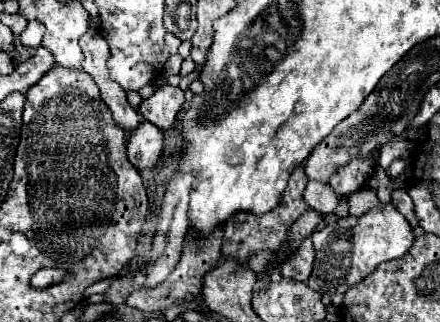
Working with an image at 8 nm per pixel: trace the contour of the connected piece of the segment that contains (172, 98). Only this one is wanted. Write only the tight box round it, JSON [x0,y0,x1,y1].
[138,84,184,130]

